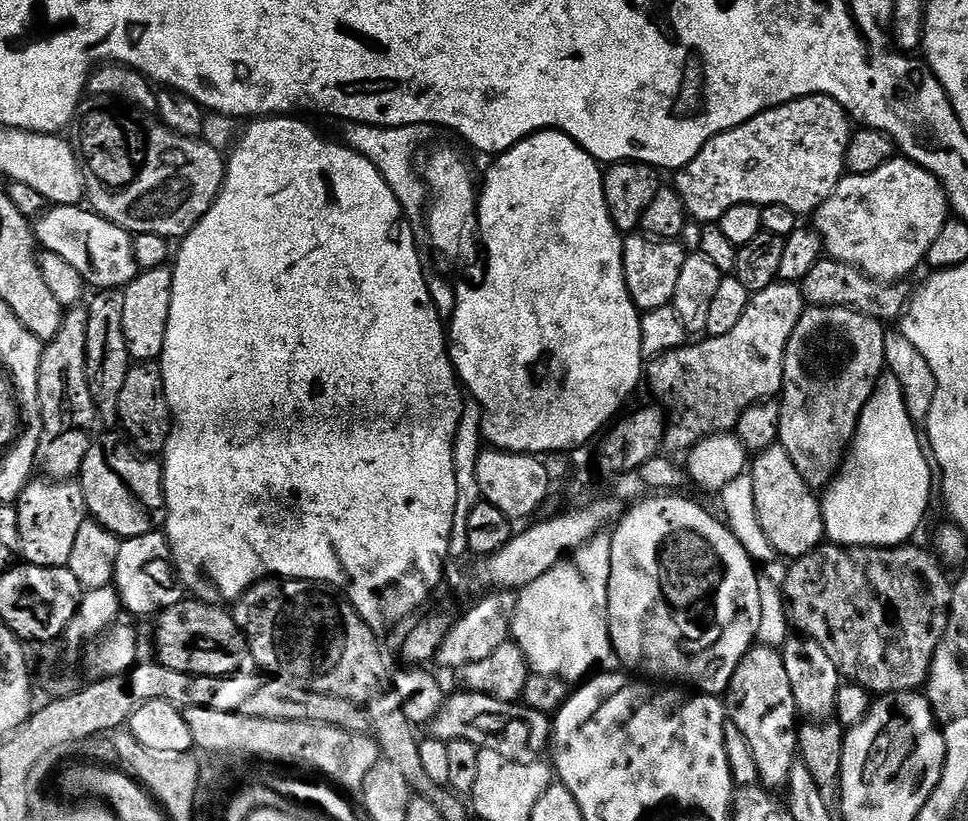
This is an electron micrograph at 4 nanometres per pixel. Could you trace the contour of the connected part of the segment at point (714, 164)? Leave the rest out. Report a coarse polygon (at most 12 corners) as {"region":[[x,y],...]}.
{"region":[[833,96],[715,136],[674,187],[704,226],[739,204],[812,214],[844,179]]}

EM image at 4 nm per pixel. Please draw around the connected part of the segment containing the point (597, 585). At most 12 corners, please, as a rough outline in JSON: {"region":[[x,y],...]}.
{"region":[[611,535],[519,593],[510,636],[532,672],[617,667]]}

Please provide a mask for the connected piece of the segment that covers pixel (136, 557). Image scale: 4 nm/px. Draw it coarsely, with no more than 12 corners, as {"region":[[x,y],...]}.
{"region":[[163,531],[121,543],[123,611],[155,617],[185,599]]}

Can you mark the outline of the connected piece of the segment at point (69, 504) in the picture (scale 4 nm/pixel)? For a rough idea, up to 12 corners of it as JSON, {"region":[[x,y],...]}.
{"region":[[29,479],[14,507],[23,563],[66,568],[86,498]]}

